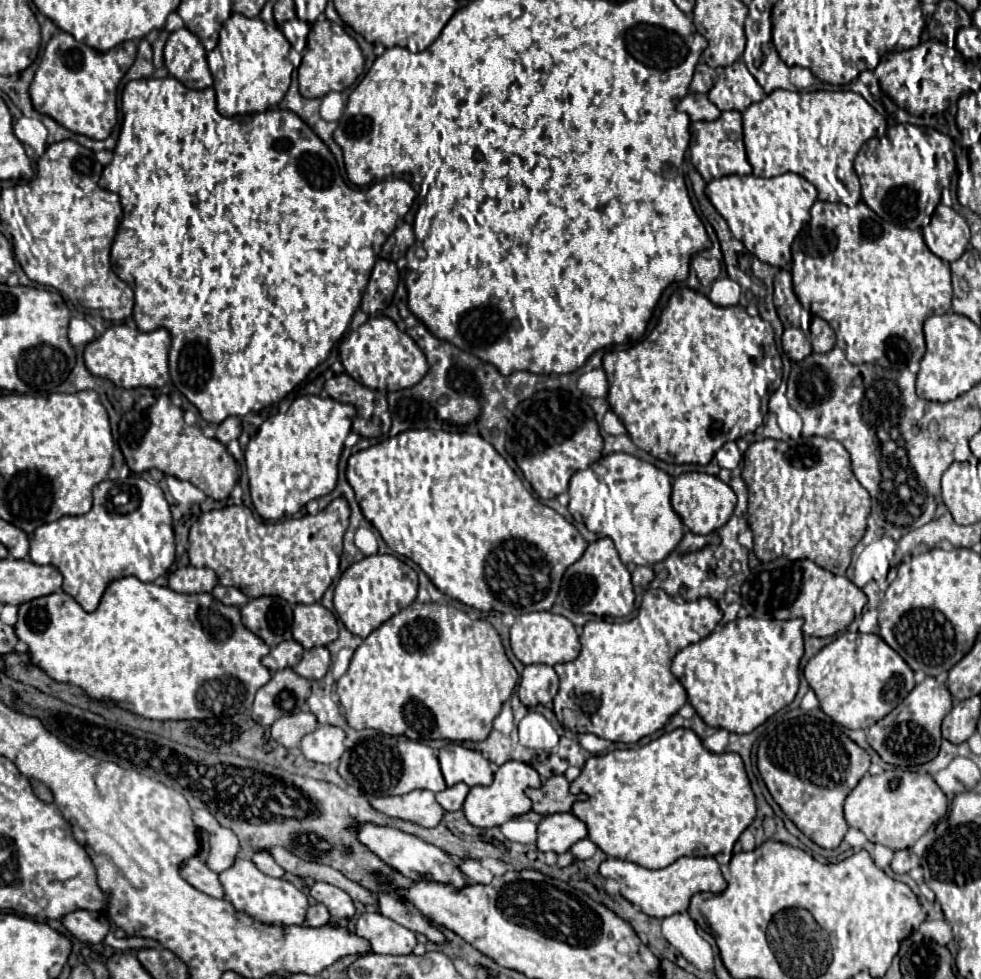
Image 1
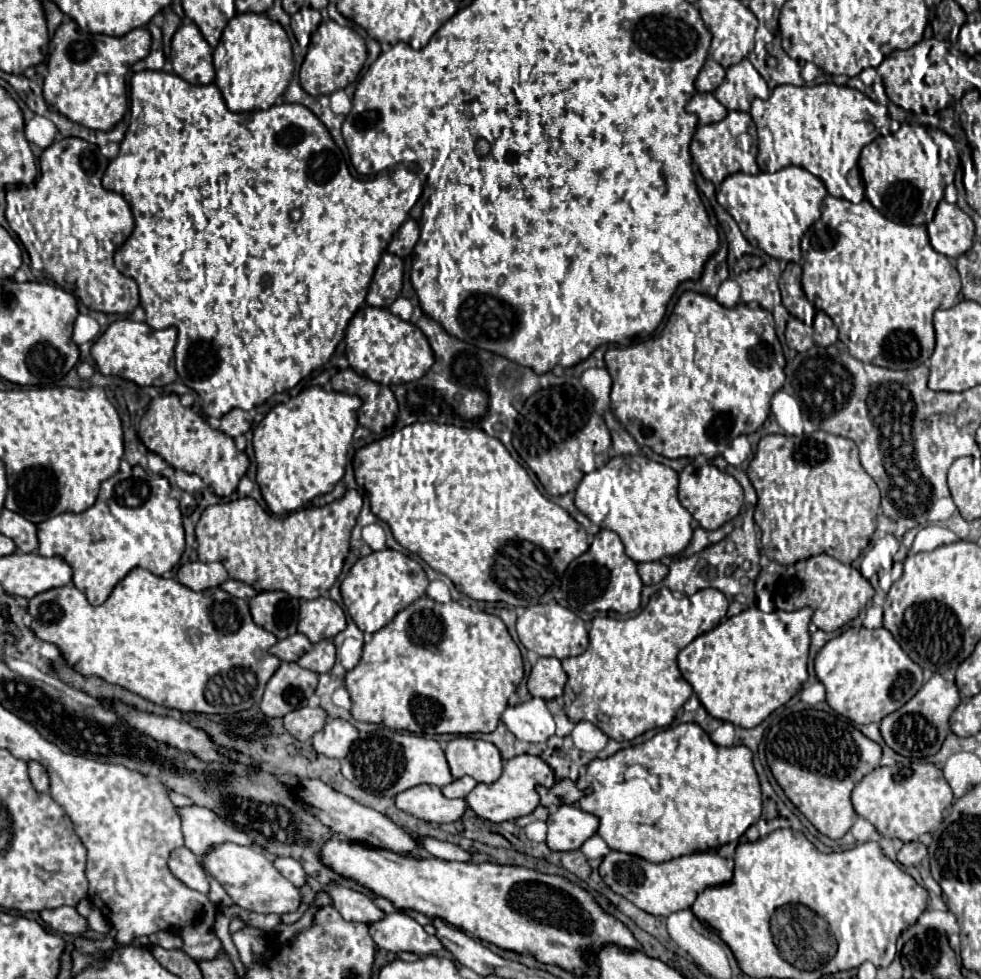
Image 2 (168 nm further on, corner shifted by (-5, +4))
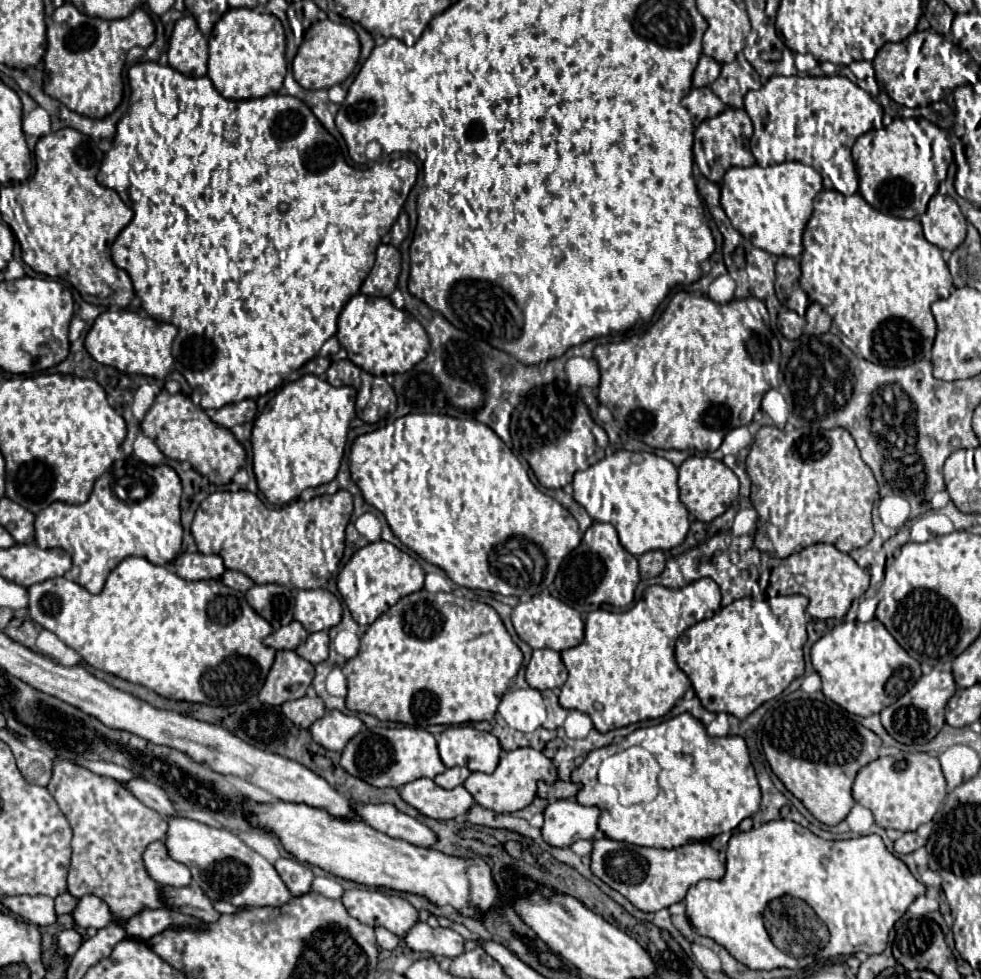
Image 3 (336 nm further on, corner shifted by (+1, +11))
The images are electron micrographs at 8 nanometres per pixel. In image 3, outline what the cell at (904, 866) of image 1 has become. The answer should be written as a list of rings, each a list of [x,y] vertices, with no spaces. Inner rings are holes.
[[[905,832],[899,840],[895,840],[895,852],[897,854],[911,854],[917,848],[925,844],[925,838],[921,838],[917,832]]]

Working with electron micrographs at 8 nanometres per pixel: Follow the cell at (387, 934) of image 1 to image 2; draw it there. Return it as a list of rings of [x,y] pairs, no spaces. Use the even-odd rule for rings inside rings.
[[[385,913],[383,919],[369,925],[369,933],[379,949],[391,953],[411,951],[423,957],[443,949],[435,935],[427,935],[415,919],[403,913]]]

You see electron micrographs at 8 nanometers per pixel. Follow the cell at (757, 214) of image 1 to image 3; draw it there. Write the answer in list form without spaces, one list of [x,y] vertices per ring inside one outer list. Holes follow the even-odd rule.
[[[783,162],[775,166],[729,168],[721,182],[721,206],[733,228],[753,246],[773,254],[797,258],[803,252],[803,230],[813,212],[813,198],[821,192],[821,174],[801,162]]]

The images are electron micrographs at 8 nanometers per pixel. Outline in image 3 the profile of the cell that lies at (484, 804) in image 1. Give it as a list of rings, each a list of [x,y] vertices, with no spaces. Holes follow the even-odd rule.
[[[517,748],[513,752],[505,752],[493,774],[471,772],[463,786],[483,808],[489,808],[493,812],[517,812],[533,802],[539,780],[543,780],[545,784],[553,784],[557,780],[557,768],[553,766],[553,762],[533,748]]]

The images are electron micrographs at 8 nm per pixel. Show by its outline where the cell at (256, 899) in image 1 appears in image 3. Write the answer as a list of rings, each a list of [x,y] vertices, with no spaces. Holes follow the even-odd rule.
[[[169,816],[167,824],[167,854],[191,870],[193,884],[197,884],[211,902],[225,900],[233,906],[281,906],[291,898],[275,866],[227,828],[209,828],[207,824],[183,816]]]

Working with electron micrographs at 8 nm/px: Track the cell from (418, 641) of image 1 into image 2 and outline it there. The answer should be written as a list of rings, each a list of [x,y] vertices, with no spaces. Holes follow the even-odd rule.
[[[423,595],[421,599],[417,599],[415,603],[411,603],[409,607],[405,607],[403,611],[399,611],[395,615],[395,619],[391,623],[387,623],[383,629],[379,629],[377,633],[373,633],[371,641],[363,645],[363,655],[361,661],[357,663],[355,669],[351,669],[345,675],[345,689],[349,691],[349,697],[353,701],[351,707],[351,715],[355,721],[363,721],[363,723],[381,723],[389,729],[407,729],[411,733],[417,735],[435,735],[435,733],[455,733],[455,735],[469,735],[469,733],[491,733],[495,731],[501,713],[507,707],[509,697],[517,691],[517,685],[523,679],[523,659],[521,659],[521,651],[515,645],[515,641],[511,639],[507,627],[503,625],[503,621],[497,615],[489,615],[483,611],[471,611],[469,607],[461,607],[457,601],[449,601],[449,603],[437,603],[433,599],[429,599],[427,595]]]

